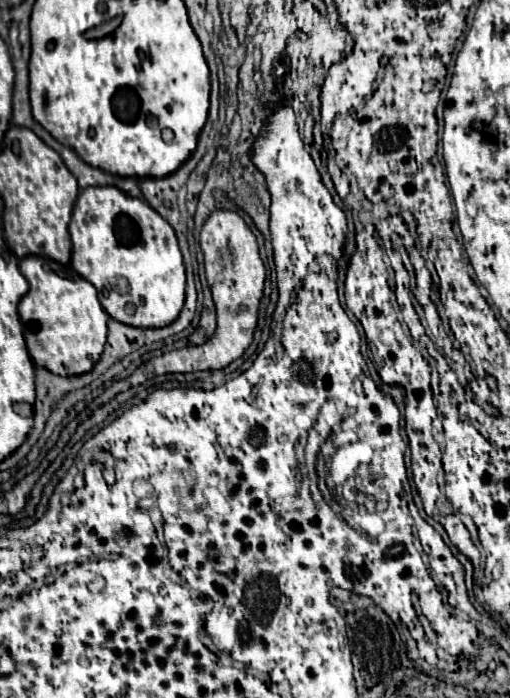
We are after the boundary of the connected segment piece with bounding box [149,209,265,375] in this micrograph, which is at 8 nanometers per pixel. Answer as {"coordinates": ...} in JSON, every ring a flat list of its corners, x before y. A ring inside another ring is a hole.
{"coordinates":[[215,209,207,217,201,229,199,245,205,255,207,283,211,287,217,305,217,331,201,347,185,347,185,349,163,353,161,357,153,357,149,361,153,375,223,369,235,359,239,359,253,341,253,333,257,329,257,319,259,319,259,305,265,287,265,265,259,257,257,237,253,235,253,231,247,227,247,223,237,211],[239,307,245,307,245,311,239,311]]}

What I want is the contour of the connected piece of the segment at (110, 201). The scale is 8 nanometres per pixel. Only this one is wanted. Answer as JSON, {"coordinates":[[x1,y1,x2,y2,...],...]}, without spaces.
{"coordinates":[[87,187,75,201,69,235,73,241,71,267,93,287,97,287,99,301,107,315,123,325,153,329,173,323,185,303,185,267,177,245,177,237,169,223,139,199,121,195,115,187]]}

